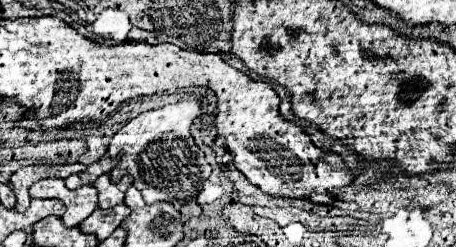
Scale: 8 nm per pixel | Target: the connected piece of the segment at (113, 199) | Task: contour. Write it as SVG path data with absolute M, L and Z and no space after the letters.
M107 174L99 176L99 180L93 184L97 188L97 192L99 192L99 208L109 210L109 208L121 204L127 188L131 186L131 182L133 182L131 176L123 176L117 184L113 184Z

